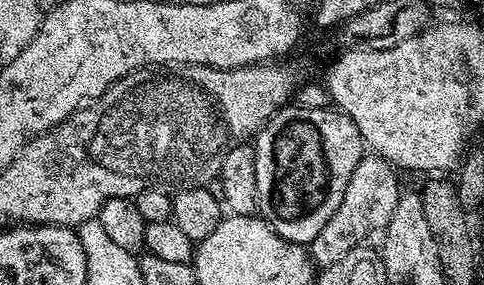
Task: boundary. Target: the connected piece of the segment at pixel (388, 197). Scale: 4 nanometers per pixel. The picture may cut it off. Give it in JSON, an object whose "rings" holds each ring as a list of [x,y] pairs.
{"rings":[[[363,156],[360,164],[356,164],[356,172],[352,172],[352,180],[348,180],[348,188],[344,188],[340,208],[332,212],[332,220],[328,220],[322,232],[308,244],[308,253],[315,267],[325,268],[336,264],[348,256],[348,252],[363,245],[373,230],[385,231],[400,193],[398,178],[394,174],[397,174],[395,167],[377,156]]]}

